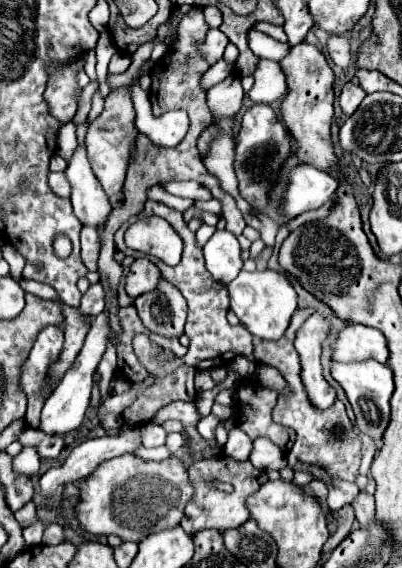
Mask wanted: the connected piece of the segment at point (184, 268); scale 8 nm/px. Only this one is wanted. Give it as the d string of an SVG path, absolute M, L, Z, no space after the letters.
M146 200L146 206L138 216L152 216L152 214L158 214L158 216L166 218L168 224L178 232L178 236L184 242L184 252L182 252L180 264L168 266L168 264L164 264L160 260L152 260L160 268L164 280L174 284L174 288L178 288L180 294L188 302L188 322L186 322L186 330L184 332L190 336L190 346L188 346L188 352L182 358L182 362L186 362L188 366L194 366L198 370L210 370L210 368L216 368L220 364L222 366L228 364L230 362L228 358L236 358L236 356L250 358L252 356L252 334L242 326L230 326L228 324L228 320L226 320L226 314L228 314L226 286L224 284L216 284L216 280L212 280L212 276L208 276L208 270L204 266L202 248L196 246L194 232L188 230L188 226L186 226L186 222L182 218L182 212L178 212L174 208L168 208L166 204Z

